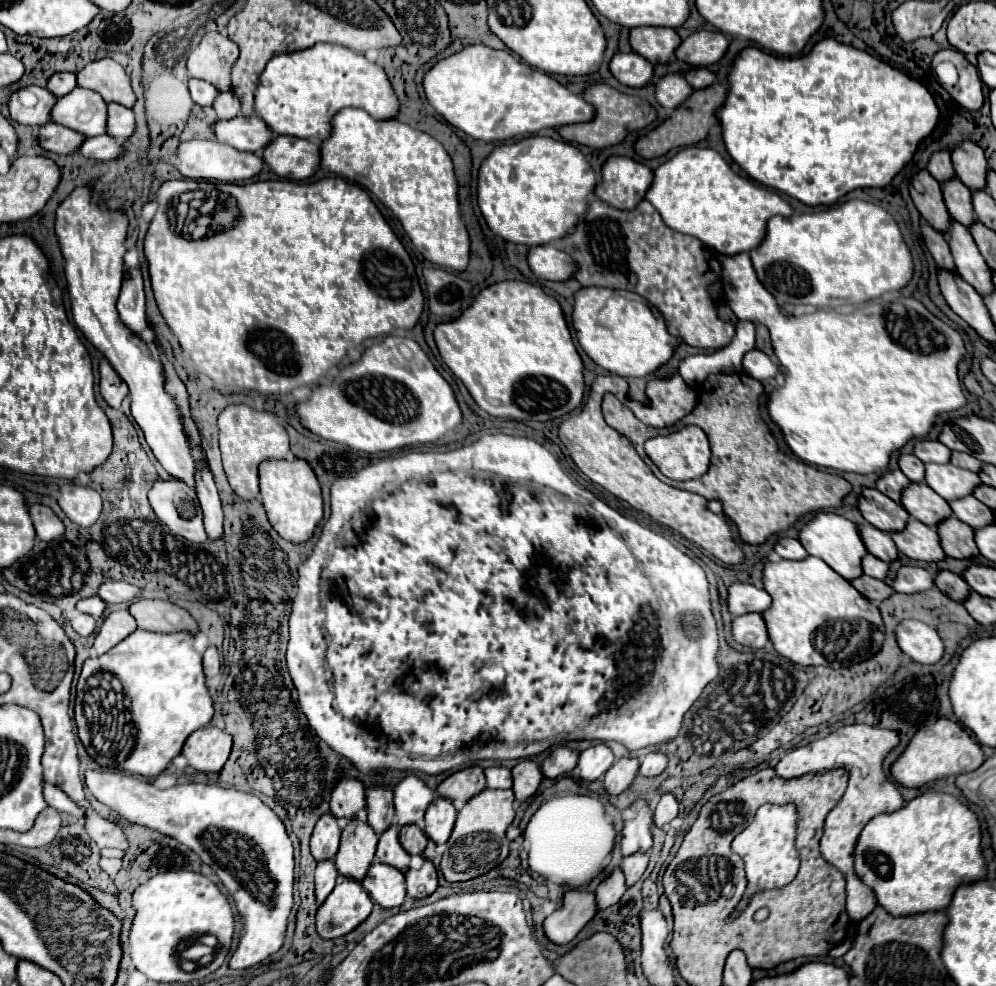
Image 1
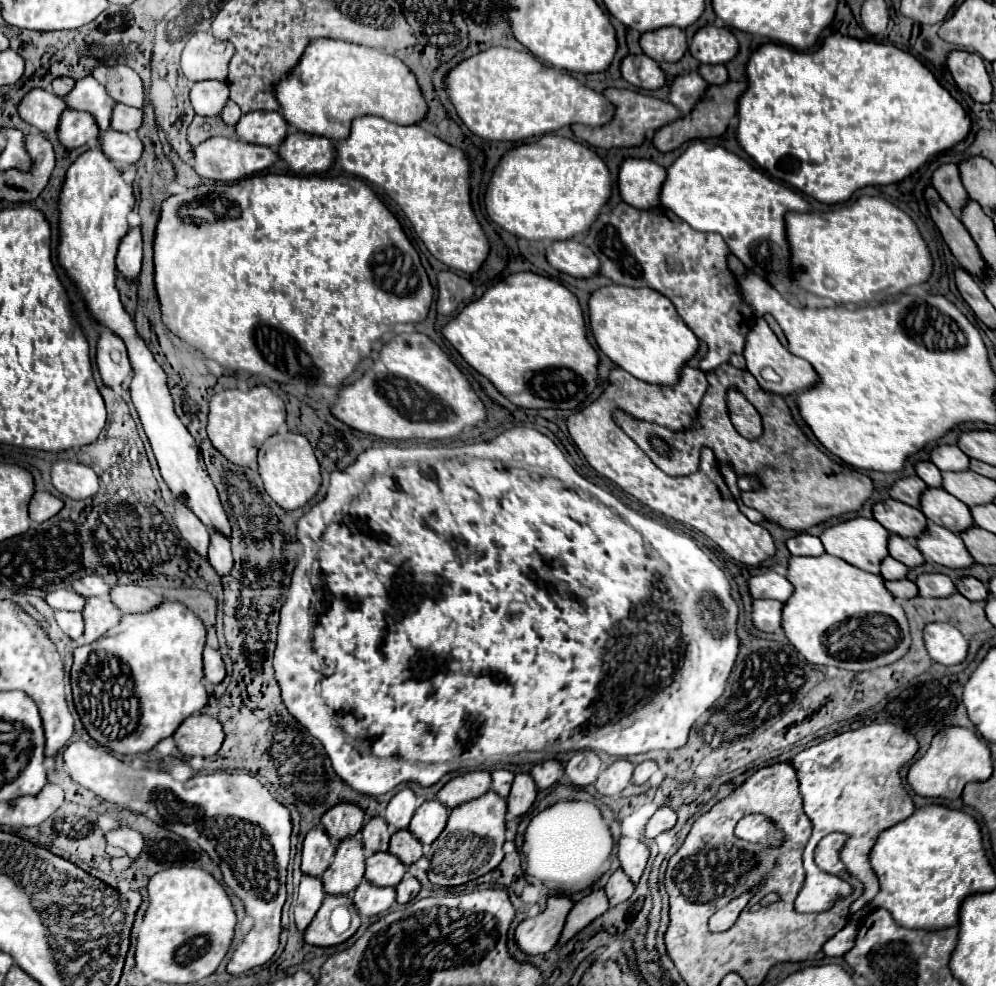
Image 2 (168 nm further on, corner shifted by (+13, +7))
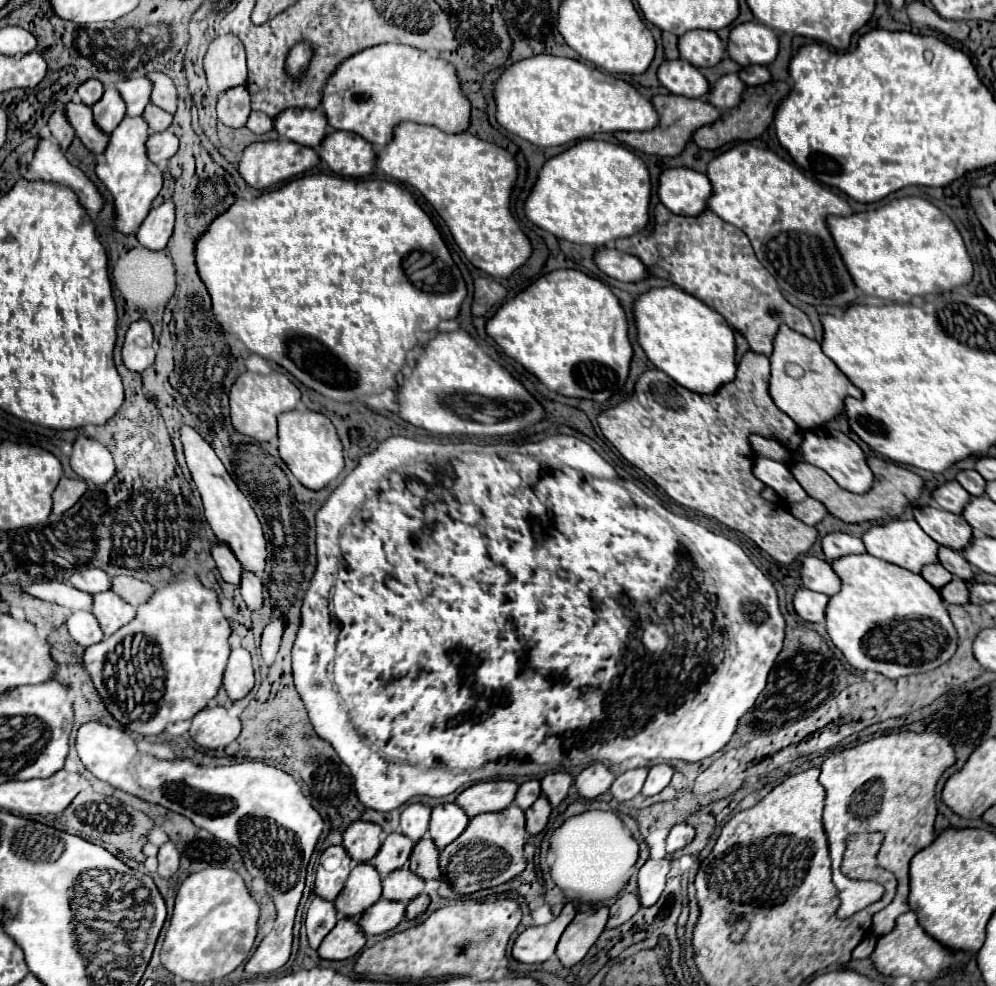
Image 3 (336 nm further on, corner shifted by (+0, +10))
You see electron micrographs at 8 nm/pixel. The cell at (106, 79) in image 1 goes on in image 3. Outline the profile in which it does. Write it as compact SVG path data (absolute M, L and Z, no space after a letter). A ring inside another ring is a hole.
M153 72L147 76L153 80L151 102L155 106L167 110L169 114L175 114L175 110L177 110L177 88L175 88L173 80L161 72Z

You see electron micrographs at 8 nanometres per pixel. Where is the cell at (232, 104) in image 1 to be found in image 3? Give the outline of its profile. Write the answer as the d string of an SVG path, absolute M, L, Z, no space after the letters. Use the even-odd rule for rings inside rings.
M251 112L249 122L247 122L247 128L253 130L255 134L265 134L265 132L275 130L275 128L273 128L273 118L269 118L269 116L263 114L263 112Z

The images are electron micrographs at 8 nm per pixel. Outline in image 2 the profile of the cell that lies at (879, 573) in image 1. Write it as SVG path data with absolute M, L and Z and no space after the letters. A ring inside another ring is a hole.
M886 557L886 561L882 563L882 569L880 569L880 575L884 579L902 579L906 575L906 571L908 571L906 565L902 565L900 561L896 561L892 557Z

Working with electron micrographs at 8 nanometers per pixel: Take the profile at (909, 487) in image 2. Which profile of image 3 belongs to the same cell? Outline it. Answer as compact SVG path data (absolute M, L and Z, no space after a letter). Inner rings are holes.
M947 482L933 492L933 498L937 500L937 504L943 510L949 510L953 514L963 514L967 502L973 496L967 490L963 490L963 486L959 486L959 482Z

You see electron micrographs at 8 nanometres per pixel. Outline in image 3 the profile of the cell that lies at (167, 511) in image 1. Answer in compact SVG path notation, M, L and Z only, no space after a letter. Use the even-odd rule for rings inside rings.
M219 542L217 546L211 546L211 554L213 554L215 562L217 562L217 568L219 568L223 580L227 584L239 586L239 578L241 578L243 568L241 568L239 560L235 558L235 554L223 542Z

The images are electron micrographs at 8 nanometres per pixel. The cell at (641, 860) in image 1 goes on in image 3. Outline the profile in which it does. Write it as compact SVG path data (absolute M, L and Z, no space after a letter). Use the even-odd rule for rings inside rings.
M621 894L609 908L609 922L605 928L611 930L611 928L625 924L633 914L637 914L637 910L639 910L639 896L637 894Z

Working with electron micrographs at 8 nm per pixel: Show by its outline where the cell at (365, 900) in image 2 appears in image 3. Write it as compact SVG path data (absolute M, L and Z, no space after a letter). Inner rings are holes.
M379 900L363 916L359 916L357 926L365 936L387 934L387 932L395 930L395 926L401 922L403 914L405 914L405 906L401 902Z

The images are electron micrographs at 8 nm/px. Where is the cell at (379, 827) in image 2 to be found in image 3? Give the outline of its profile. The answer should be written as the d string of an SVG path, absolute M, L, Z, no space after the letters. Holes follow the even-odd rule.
M389 834L379 850L379 854L375 856L375 860L371 860L373 868L381 874L381 878L385 878L387 874L403 868L403 866L409 866L409 856L411 856L411 850L413 850L413 842L403 836L403 834Z

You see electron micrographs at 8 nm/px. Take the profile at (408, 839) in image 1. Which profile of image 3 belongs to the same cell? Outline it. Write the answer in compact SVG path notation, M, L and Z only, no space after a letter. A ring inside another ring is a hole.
M423 838L411 854L411 872L417 874L423 880L441 880L441 872L439 872L439 862L437 862L437 846L429 840Z

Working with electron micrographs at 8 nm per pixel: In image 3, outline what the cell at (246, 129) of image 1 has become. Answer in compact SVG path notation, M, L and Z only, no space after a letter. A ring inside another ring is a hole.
M289 108L275 118L275 130L279 132L279 136L287 140L317 148L319 142L323 142L323 138L327 136L327 116L323 114L321 108L315 110Z

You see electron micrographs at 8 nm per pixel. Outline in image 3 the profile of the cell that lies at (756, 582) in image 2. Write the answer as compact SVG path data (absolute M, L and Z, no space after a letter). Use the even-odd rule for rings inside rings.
M805 556L803 568L801 568L801 582L805 588L823 592L823 594L837 594L839 592L839 576L835 574L833 566L829 560L815 558L815 556Z

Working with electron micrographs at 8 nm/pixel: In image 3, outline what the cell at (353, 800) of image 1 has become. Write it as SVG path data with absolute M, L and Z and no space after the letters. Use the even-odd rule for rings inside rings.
M353 822L343 834L343 846L353 862L371 862L381 848L381 826L373 822Z

